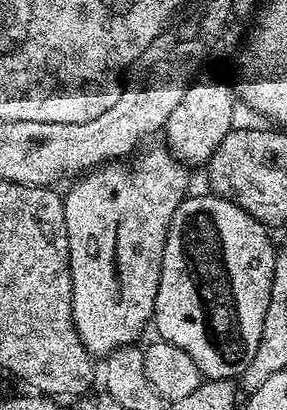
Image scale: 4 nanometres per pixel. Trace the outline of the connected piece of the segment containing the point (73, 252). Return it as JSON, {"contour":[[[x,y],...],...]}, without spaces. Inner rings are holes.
{"contour":[[[159,148],[150,150],[147,154],[142,154],[131,166],[125,166],[122,160],[108,161],[101,168],[92,169],[83,173],[77,180],[69,184],[70,191],[65,191],[62,203],[64,204],[64,224],[68,228],[68,248],[70,249],[70,275],[72,276],[72,316],[74,317],[74,327],[84,344],[86,351],[92,356],[109,356],[115,350],[120,350],[124,346],[135,345],[142,334],[145,326],[151,325],[154,316],[154,301],[156,292],[160,288],[160,272],[162,271],[162,261],[164,260],[164,244],[168,236],[168,228],[176,208],[188,197],[186,190],[190,186],[191,171],[183,166],[169,150]]]}

